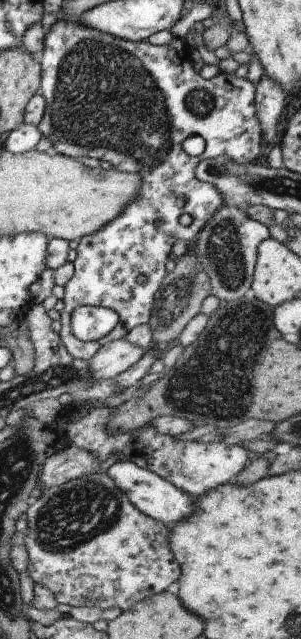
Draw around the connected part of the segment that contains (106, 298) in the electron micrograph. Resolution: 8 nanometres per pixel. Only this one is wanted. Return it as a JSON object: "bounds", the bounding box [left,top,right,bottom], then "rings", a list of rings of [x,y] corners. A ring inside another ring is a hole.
{"bounds":[39,16,262,360],"rings":[[[61,16],[51,30],[47,34],[44,46],[44,54],[42,57],[42,86],[40,92],[46,97],[47,109],[46,116],[42,120],[39,129],[43,136],[46,136],[48,140],[53,144],[53,148],[61,155],[72,157],[78,160],[86,158],[97,158],[105,160],[110,163],[113,168],[118,170],[124,170],[124,172],[132,172],[132,174],[140,174],[142,176],[142,188],[138,192],[138,196],[124,208],[124,212],[114,218],[112,222],[108,222],[102,230],[98,230],[96,234],[91,234],[82,238],[79,242],[79,246],[76,249],[77,257],[74,261],[74,274],[73,277],[64,286],[64,298],[62,299],[65,307],[60,314],[61,331],[60,336],[68,348],[68,352],[74,356],[74,358],[80,358],[80,360],[90,360],[94,358],[96,354],[100,352],[107,344],[112,341],[120,340],[136,326],[140,324],[150,324],[152,320],[152,310],[154,308],[154,300],[159,294],[160,285],[163,284],[164,279],[167,277],[166,264],[168,264],[168,256],[172,252],[172,245],[176,240],[184,240],[188,244],[192,244],[199,237],[200,232],[204,230],[204,227],[212,220],[216,212],[224,207],[224,196],[222,192],[218,190],[218,186],[214,184],[208,184],[207,182],[198,180],[194,170],[198,166],[199,162],[204,162],[206,159],[218,158],[218,156],[228,156],[232,158],[236,164],[250,164],[255,162],[256,158],[262,154],[262,126],[260,126],[260,120],[258,120],[258,108],[256,108],[256,93],[257,84],[250,82],[247,78],[237,77],[234,73],[219,72],[212,79],[204,79],[200,76],[199,72],[194,70],[194,64],[192,63],[192,57],[190,54],[192,47],[190,47],[184,38],[175,37],[166,45],[152,45],[147,41],[134,42],[132,40],[122,40],[118,36],[112,36],[112,34],[106,34],[106,32],[100,32],[100,30],[94,30],[94,28],[86,28],[82,24],[78,24],[78,19],[73,21],[68,16]],[[192,136],[200,136],[205,141],[205,149],[203,153],[197,157],[190,156],[188,150],[184,150],[184,142],[188,142],[188,138]],[[81,306],[95,306],[106,307],[116,310],[120,314],[120,322],[118,326],[100,340],[84,341],[74,336],[74,330],[72,330],[72,314],[76,308]]]}

